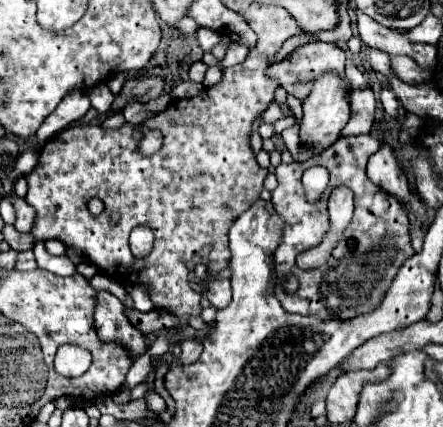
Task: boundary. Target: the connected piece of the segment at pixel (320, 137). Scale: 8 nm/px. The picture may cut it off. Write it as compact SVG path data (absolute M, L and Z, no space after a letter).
M324 73L322 77L316 77L312 91L304 99L302 107L304 107L304 117L300 125L300 139L304 143L316 145L318 149L328 149L336 139L340 139L340 131L350 119L346 81L338 73Z

